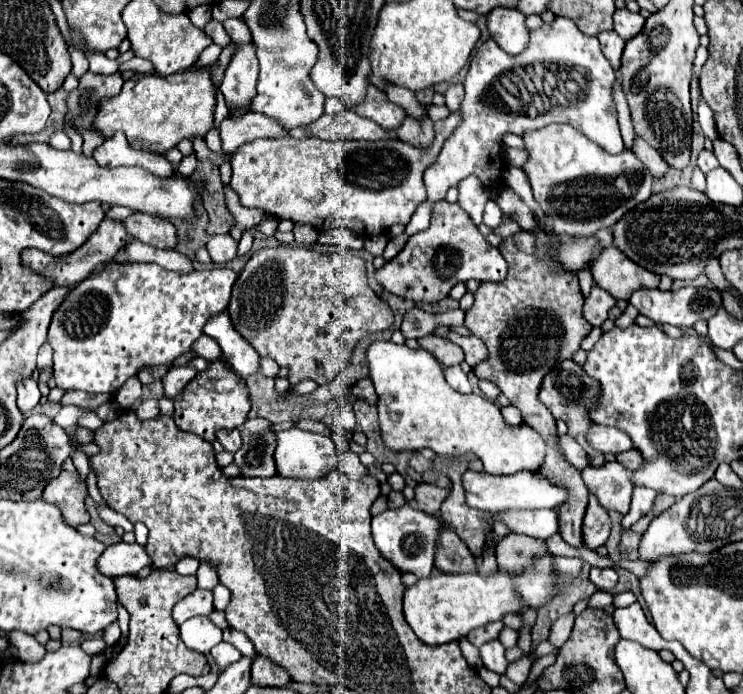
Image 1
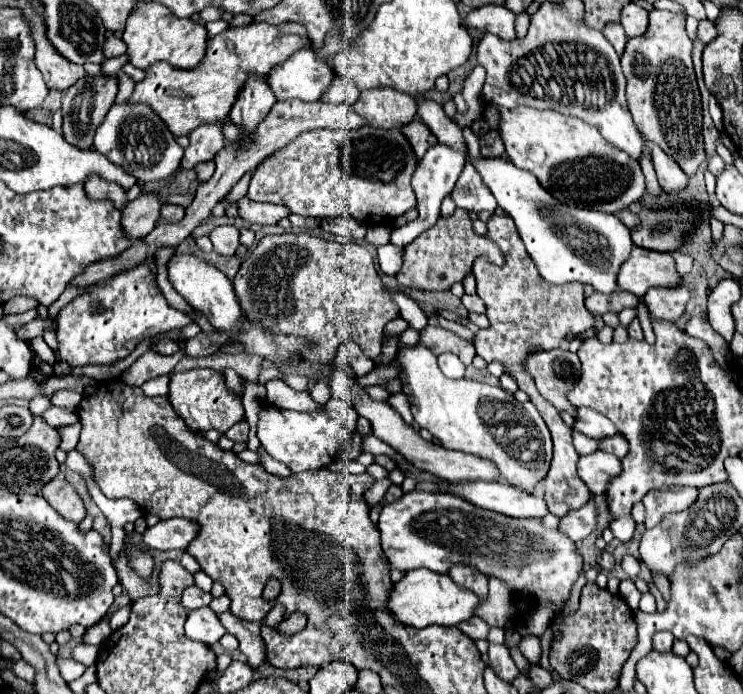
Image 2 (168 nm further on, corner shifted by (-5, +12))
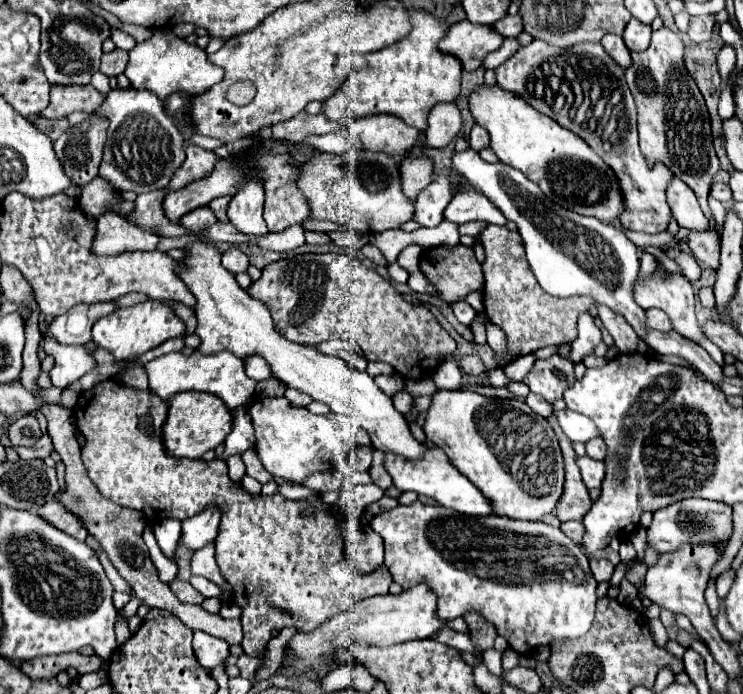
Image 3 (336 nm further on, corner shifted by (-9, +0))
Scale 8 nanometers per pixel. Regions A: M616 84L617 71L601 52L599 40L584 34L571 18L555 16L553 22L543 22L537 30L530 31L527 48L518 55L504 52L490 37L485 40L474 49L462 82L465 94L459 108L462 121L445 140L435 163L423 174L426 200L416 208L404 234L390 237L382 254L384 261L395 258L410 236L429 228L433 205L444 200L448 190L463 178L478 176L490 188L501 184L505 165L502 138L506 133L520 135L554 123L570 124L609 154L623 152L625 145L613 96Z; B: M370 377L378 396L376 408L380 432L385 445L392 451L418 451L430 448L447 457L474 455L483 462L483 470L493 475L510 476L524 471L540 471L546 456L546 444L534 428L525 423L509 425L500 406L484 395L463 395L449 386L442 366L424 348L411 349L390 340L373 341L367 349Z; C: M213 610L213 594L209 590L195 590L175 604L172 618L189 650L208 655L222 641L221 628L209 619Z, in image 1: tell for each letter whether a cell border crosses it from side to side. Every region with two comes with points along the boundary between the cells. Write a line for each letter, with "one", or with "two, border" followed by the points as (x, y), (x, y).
A: one
B: one
C: two, border (208, 617), (196, 615), (179, 625)

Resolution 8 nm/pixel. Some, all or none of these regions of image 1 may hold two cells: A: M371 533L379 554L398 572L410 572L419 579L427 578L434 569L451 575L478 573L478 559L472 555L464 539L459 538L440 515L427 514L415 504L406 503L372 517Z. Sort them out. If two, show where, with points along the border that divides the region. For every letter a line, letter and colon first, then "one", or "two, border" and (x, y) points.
A: two, border (448, 528), (446, 527), (439, 535), (439, 542), (433, 561), (434, 568)

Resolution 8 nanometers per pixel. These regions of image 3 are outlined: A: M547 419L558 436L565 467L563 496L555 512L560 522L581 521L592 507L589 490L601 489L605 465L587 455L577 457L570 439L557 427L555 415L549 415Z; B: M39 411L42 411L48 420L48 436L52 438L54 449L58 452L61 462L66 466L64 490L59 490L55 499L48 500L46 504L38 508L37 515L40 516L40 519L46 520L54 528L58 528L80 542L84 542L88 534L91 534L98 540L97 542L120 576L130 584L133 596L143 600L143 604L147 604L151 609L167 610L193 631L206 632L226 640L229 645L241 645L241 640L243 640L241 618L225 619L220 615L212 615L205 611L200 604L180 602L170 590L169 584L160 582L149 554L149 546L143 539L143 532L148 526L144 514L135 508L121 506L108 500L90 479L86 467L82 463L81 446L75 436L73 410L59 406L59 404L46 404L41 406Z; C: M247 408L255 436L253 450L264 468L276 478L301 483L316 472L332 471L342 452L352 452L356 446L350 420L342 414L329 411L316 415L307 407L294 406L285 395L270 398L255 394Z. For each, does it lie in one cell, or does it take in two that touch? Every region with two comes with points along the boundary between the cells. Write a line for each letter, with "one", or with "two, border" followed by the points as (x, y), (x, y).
A: two, border (576, 456), (574, 459), (575, 464), (579, 469), (581, 480), (588, 490)
B: two, border (55, 499), (73, 515), (89, 533)
C: one

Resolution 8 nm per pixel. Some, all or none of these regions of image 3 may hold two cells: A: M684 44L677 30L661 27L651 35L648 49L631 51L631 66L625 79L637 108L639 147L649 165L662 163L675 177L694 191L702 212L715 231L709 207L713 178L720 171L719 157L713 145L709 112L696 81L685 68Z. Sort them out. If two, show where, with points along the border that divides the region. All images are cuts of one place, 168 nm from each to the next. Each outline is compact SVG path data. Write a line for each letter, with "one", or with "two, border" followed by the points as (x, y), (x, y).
A: one

